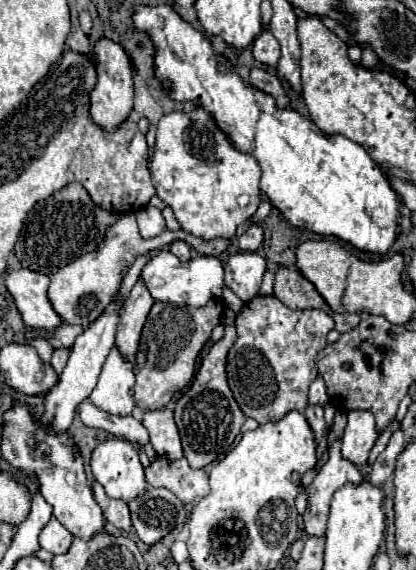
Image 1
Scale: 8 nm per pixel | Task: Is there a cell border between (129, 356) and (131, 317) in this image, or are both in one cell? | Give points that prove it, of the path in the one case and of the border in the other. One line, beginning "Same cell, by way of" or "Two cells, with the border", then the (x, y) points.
Same cell, by way of (130, 337)

